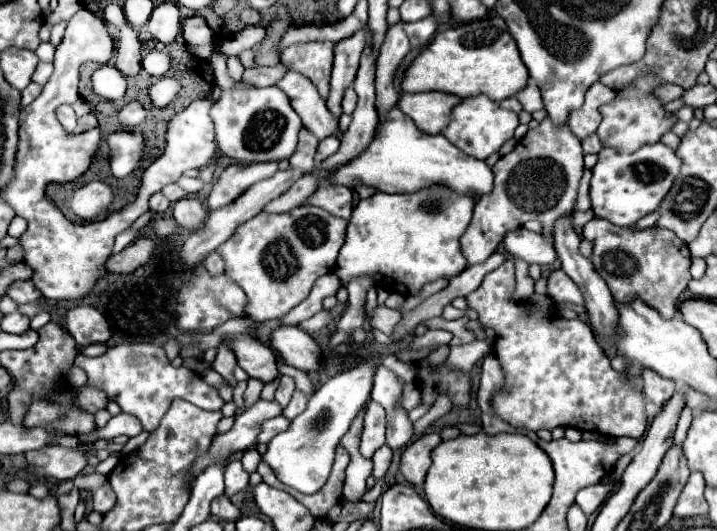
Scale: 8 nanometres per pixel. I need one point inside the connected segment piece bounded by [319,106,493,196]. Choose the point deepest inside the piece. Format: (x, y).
(401, 158)

